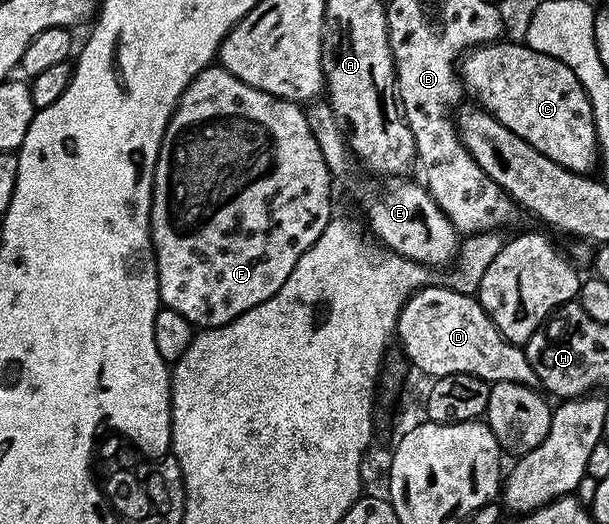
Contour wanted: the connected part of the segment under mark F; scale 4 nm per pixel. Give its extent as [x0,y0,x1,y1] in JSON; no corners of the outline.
[150,64,332,328]

